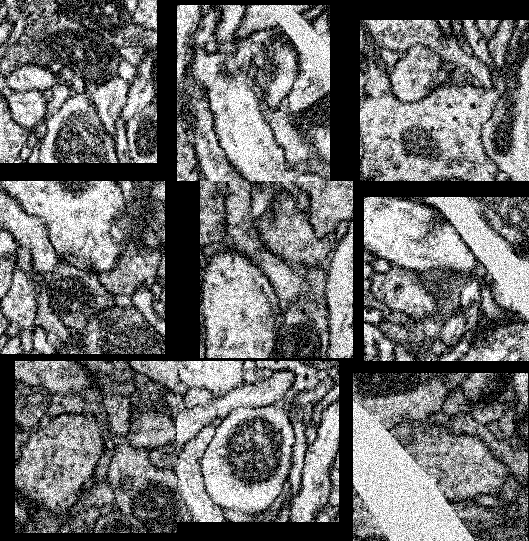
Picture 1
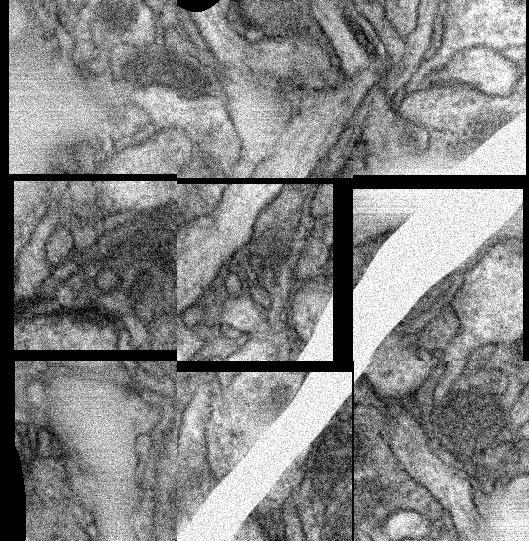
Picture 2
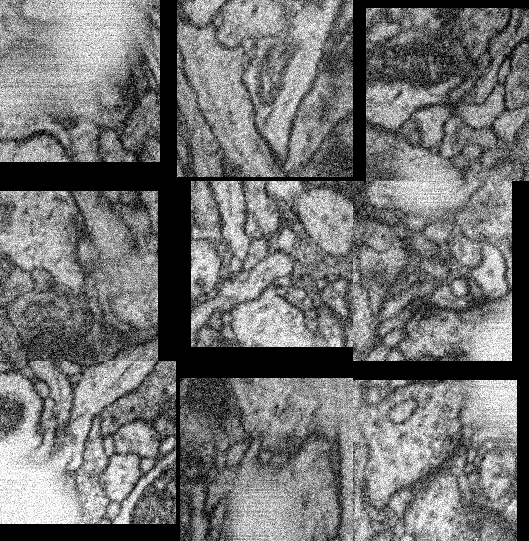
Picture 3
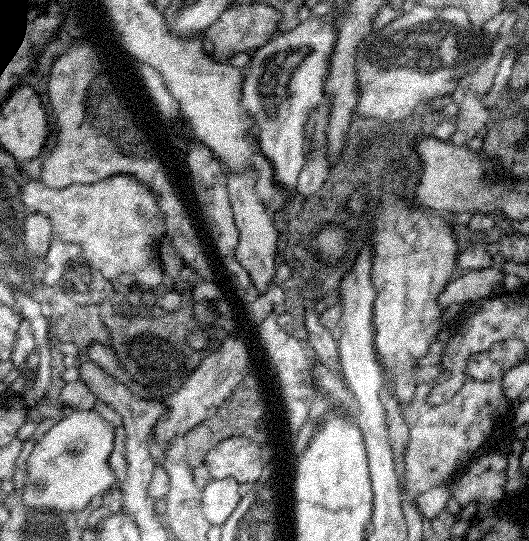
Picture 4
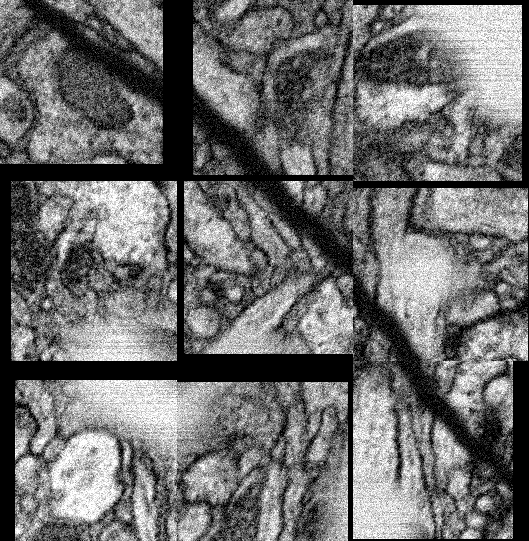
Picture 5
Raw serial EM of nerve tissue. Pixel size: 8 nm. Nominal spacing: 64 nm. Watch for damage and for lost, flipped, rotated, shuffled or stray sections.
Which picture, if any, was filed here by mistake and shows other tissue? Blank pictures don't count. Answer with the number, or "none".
none

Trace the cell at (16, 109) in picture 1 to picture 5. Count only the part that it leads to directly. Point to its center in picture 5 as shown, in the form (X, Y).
(196, 523)

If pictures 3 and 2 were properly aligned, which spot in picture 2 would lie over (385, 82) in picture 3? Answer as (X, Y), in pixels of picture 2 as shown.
(173, 86)

